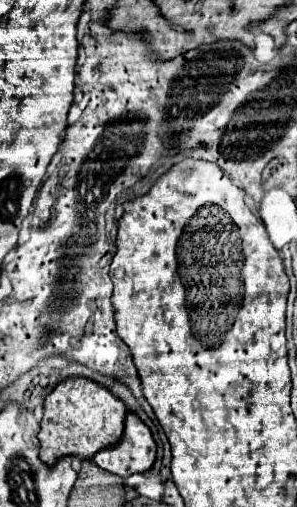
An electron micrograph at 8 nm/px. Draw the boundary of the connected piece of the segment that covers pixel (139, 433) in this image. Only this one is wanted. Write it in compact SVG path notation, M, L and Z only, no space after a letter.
M127 413L125 419L125 431L121 435L119 443L101 449L93 461L111 473L117 473L121 477L129 477L133 473L143 473L151 469L157 453L155 439L149 431L149 427L133 413Z

